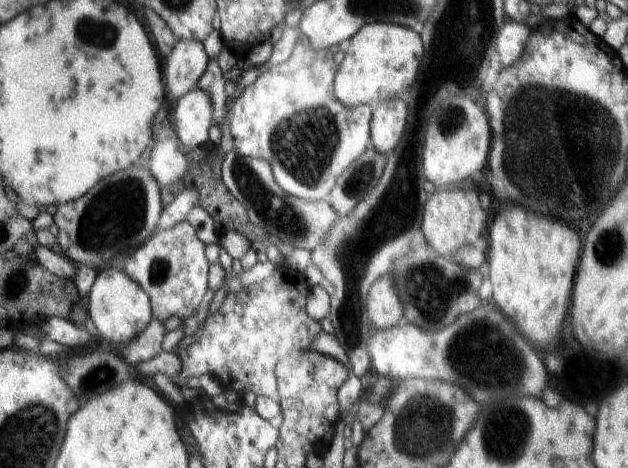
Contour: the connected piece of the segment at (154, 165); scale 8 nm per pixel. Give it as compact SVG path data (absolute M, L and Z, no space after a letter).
M160 126L159 141L156 141L147 169L155 176L161 186L183 179L185 171L191 164L187 155L179 149L179 138L174 126Z

